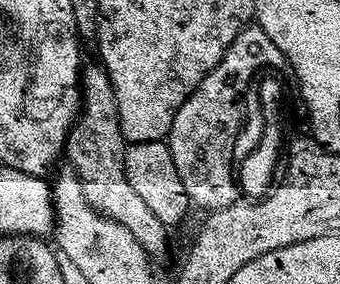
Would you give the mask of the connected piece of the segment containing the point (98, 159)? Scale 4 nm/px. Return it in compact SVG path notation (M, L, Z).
M100 64L86 65L81 75L81 108L76 122L69 130L64 153L73 161L72 169L83 188L87 204L102 216L117 221L135 236L149 256L161 254L169 246L170 231L147 208L147 203L135 193L135 188L127 180L125 171L125 147L127 145L115 104L115 92L105 67Z

